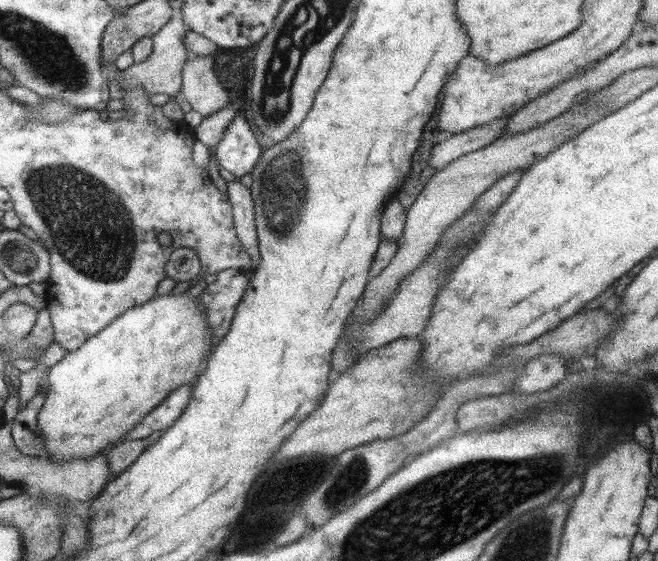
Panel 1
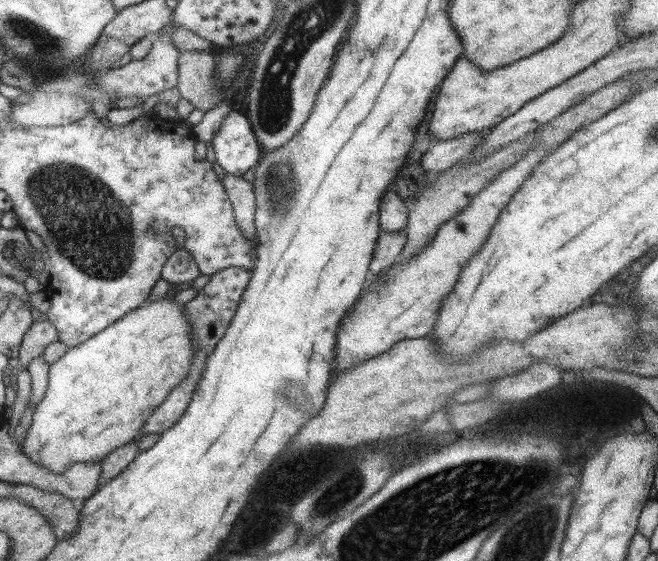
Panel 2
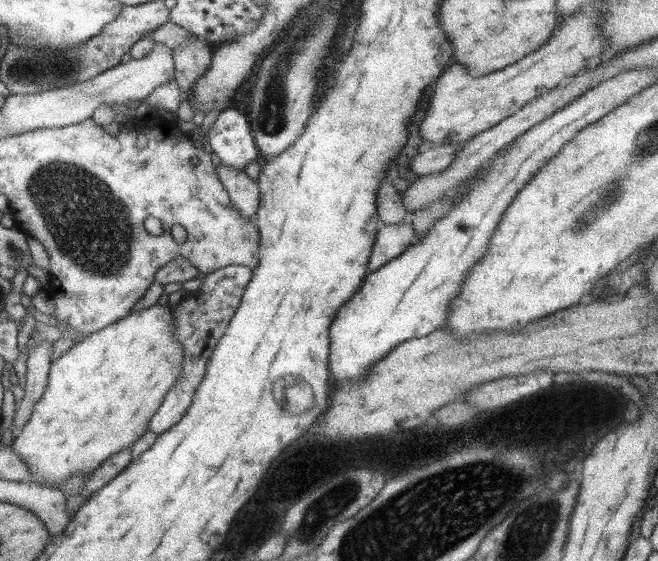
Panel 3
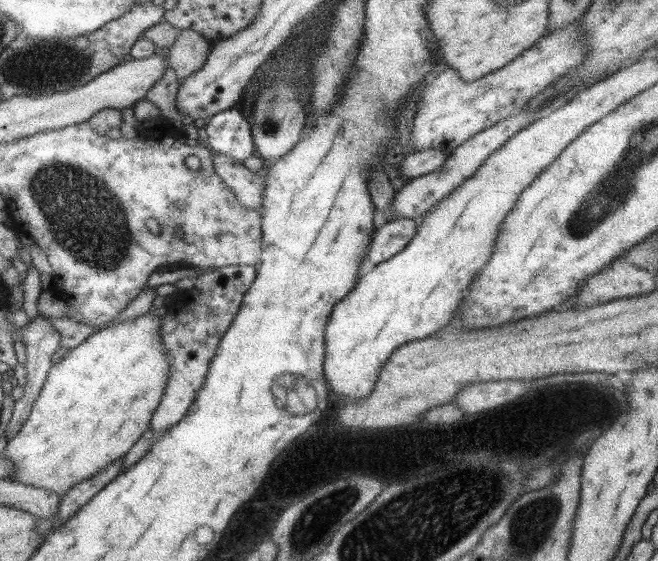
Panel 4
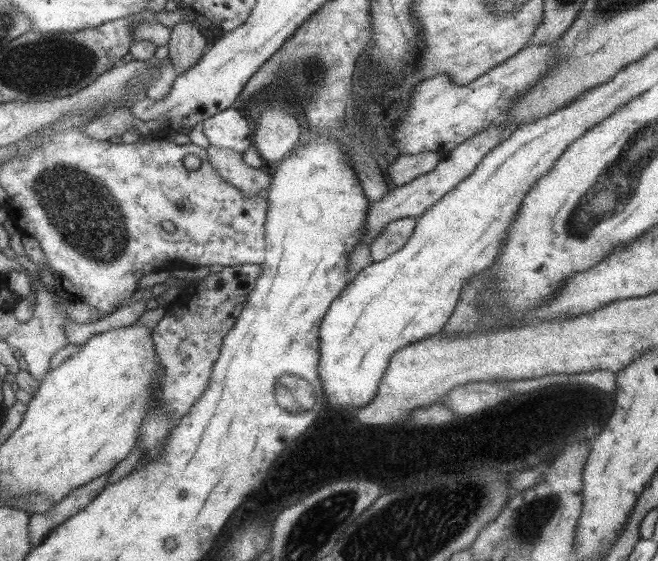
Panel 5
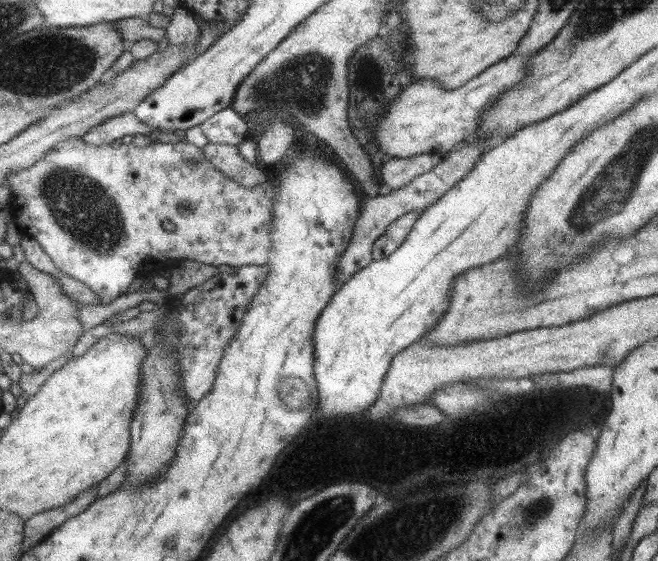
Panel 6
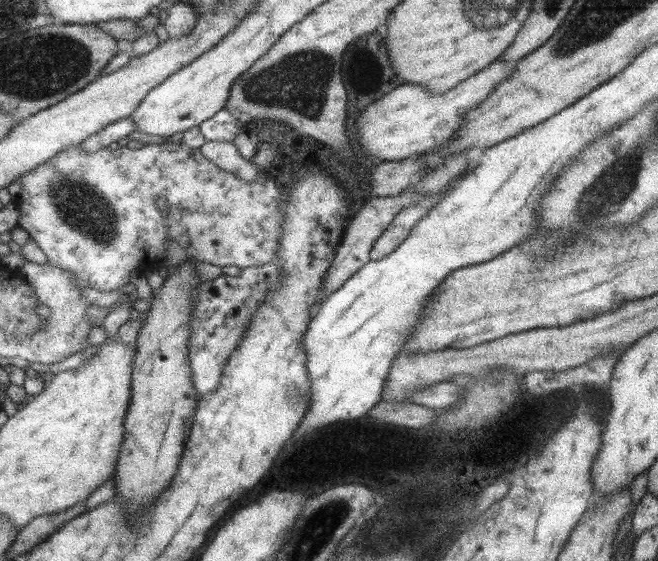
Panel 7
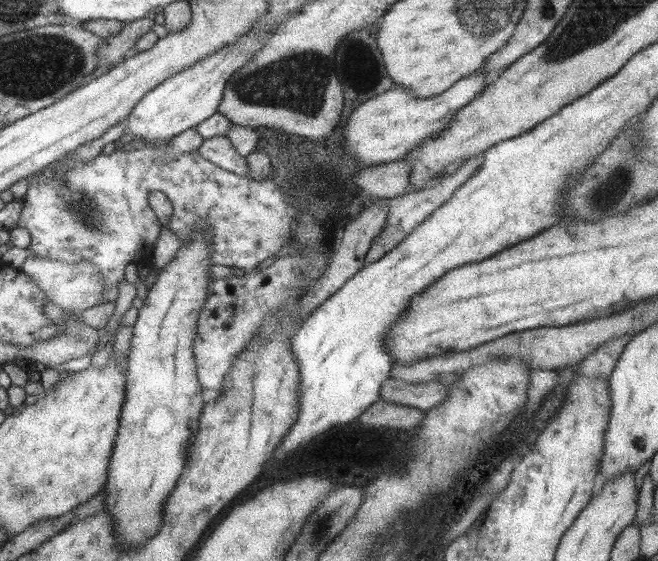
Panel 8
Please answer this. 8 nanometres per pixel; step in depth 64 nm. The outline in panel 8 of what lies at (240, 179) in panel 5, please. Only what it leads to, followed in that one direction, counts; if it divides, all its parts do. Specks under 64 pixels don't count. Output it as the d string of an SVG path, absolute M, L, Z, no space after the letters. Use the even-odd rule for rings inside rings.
M214 136L205 139L198 152L210 162L227 172L234 172L242 177L249 176L246 157L242 156L232 145L227 136Z

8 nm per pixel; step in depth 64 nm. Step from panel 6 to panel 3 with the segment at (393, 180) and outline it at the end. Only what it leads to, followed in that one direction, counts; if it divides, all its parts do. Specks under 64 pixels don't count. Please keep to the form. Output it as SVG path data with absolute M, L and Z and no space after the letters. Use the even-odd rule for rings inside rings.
M464 143L440 144L426 146L412 162L412 171L418 176L438 174L446 171L452 160L458 156Z

